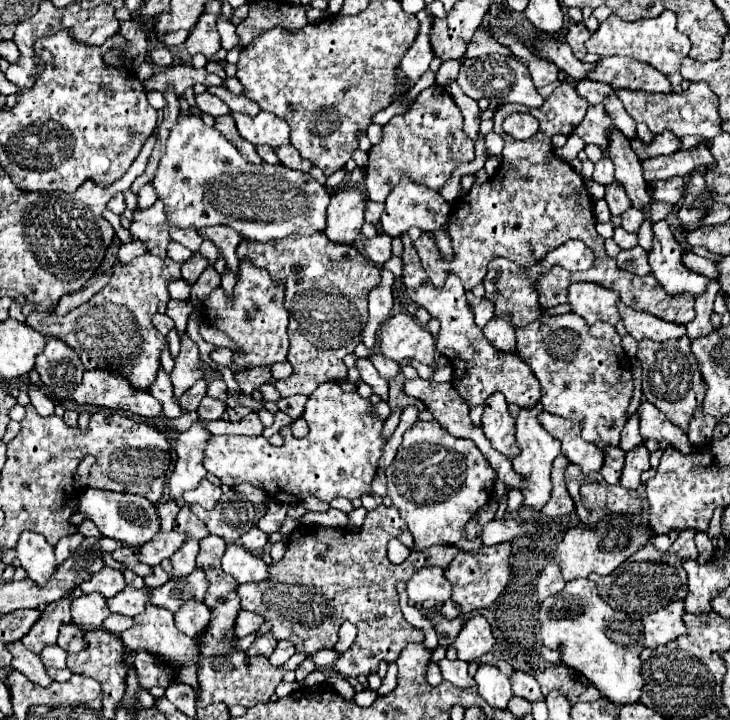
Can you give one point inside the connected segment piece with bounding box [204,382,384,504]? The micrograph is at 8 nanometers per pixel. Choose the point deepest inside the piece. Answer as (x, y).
(339, 456)

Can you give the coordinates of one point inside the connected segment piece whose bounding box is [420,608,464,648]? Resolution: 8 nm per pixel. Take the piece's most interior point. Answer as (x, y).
(446, 629)

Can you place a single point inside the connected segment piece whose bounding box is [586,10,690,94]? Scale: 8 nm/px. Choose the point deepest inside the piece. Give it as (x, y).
(657, 42)

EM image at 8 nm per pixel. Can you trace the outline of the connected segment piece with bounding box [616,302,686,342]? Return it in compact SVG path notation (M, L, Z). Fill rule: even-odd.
M622 302L616 304L618 306L618 312L620 312L620 318L626 326L626 332L636 340L640 342L642 338L650 338L654 342L664 342L664 340L670 340L670 338L680 338L686 334L686 326L680 326L680 324L668 324L660 318L654 318L650 316L648 312L638 312L638 310L632 310L630 306L624 306Z

